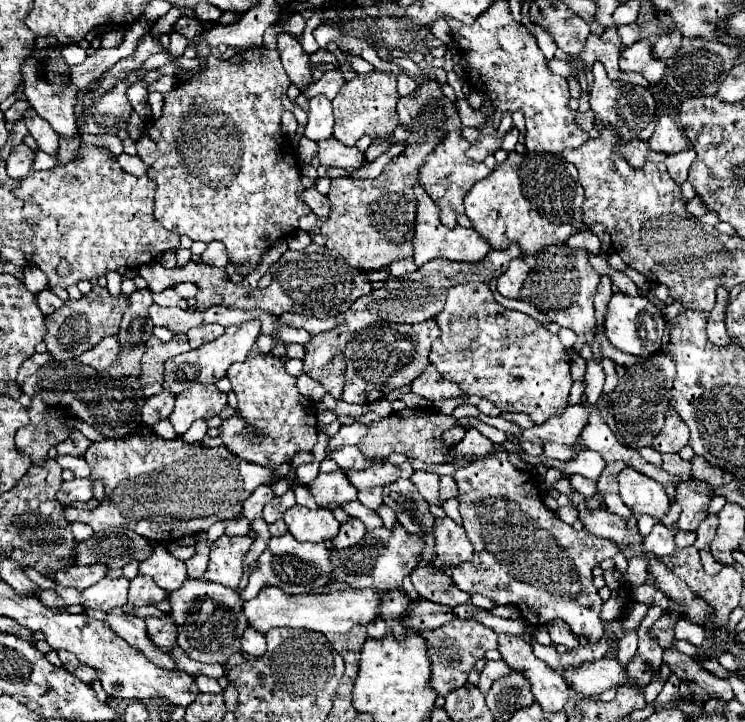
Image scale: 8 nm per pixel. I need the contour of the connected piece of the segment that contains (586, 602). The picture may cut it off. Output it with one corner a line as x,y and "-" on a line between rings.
507,450
499,452
497,458
475,460
453,474
461,504
463,526
469,540
475,546
475,556
463,564
451,566
451,578
455,584
469,594
481,594
491,598
495,604
513,604
521,610
521,616
529,624
547,624
551,620
563,620
577,636
585,636
591,644
597,644
607,632
607,620
601,620
603,600
593,586
593,566
605,558
615,558
619,554
619,544
609,538
599,538
587,528
575,530
573,526
561,522
541,500
537,478
531,472
517,470
509,462

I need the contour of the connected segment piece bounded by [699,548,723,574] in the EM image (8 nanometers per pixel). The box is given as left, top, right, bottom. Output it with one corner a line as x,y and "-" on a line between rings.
707,548
707,550
701,550
699,554
701,554
701,564
703,564
703,568
705,568
707,574
715,574
715,572
719,572
719,570
723,568
723,566
711,556
709,548

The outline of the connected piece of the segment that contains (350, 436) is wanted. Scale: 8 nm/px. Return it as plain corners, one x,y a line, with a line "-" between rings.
351,424
351,426
341,426
335,436
329,438
327,448
325,448
325,458
331,458
333,450
337,450
343,444
357,444
365,432
365,424

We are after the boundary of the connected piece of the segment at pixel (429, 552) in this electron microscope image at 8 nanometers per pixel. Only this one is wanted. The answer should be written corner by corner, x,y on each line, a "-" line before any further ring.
399,478
397,482
391,482
383,490
383,502
395,512
399,524
411,532
413,536
423,538
423,550
421,558
431,564
435,560
435,516
429,512
427,502
417,496
417,488
411,480

